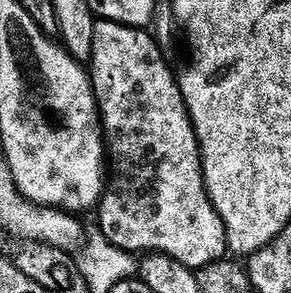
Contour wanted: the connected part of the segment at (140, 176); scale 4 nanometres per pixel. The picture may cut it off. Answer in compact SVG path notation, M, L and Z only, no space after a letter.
M97 19L94 30L94 42L92 43L92 54L90 57L90 75L92 77L92 90L96 94L96 101L100 104L100 119L104 126L104 138L106 141L106 160L110 165L110 179L106 184L106 191L98 205L100 222L98 228L104 232L106 237L114 245L125 248L132 253L139 253L139 248L157 250L167 256L173 256L182 262L187 268L199 270L212 260L219 260L225 255L228 247L228 232L224 229L224 223L216 207L212 205L212 199L208 196L208 187L204 185L204 167L200 161L200 143L196 137L196 131L192 125L192 118L188 113L188 106L184 101L184 95L180 93L180 82L177 73L172 73L170 65L164 61L156 40L148 32L143 32L143 27L133 26L119 19L105 20Z

